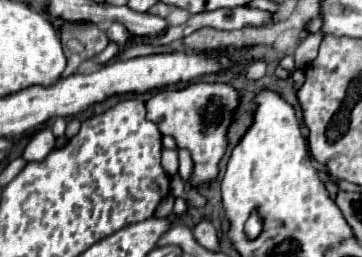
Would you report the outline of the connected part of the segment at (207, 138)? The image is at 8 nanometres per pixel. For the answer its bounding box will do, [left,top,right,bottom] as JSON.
[146,81,240,187]

